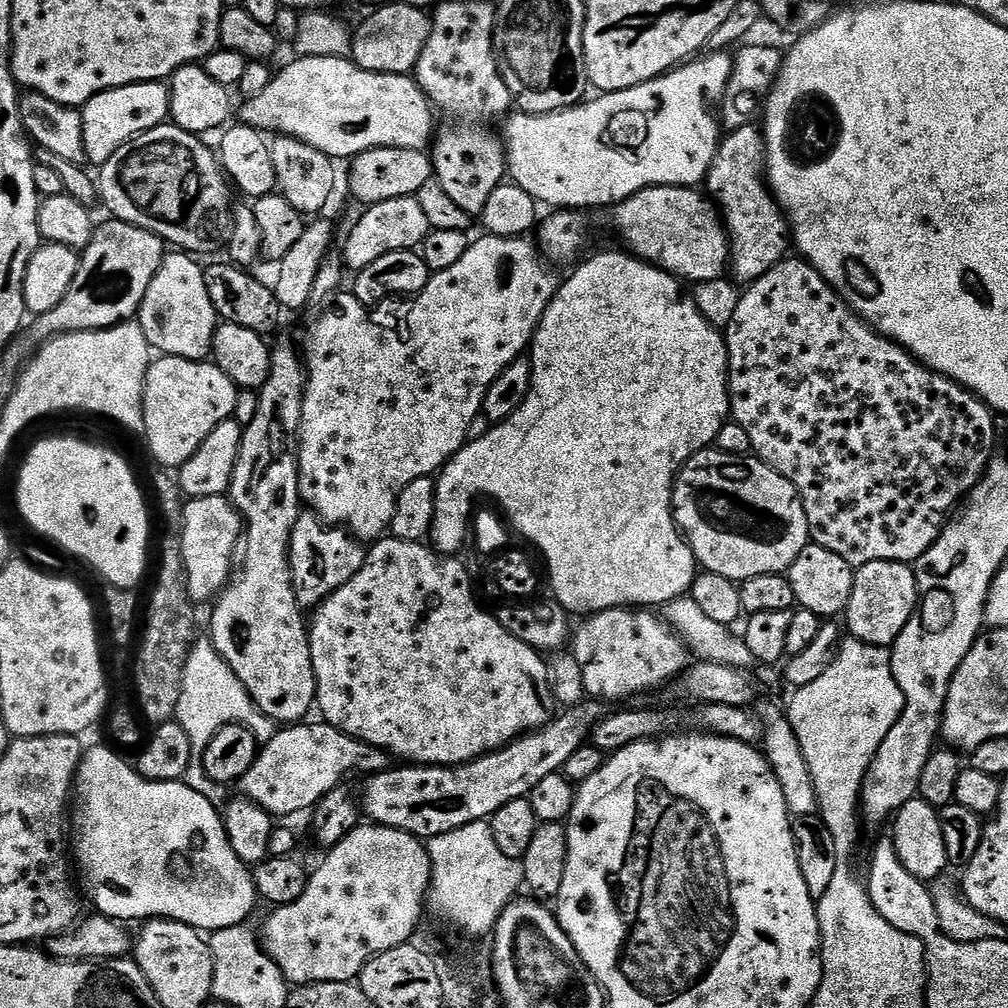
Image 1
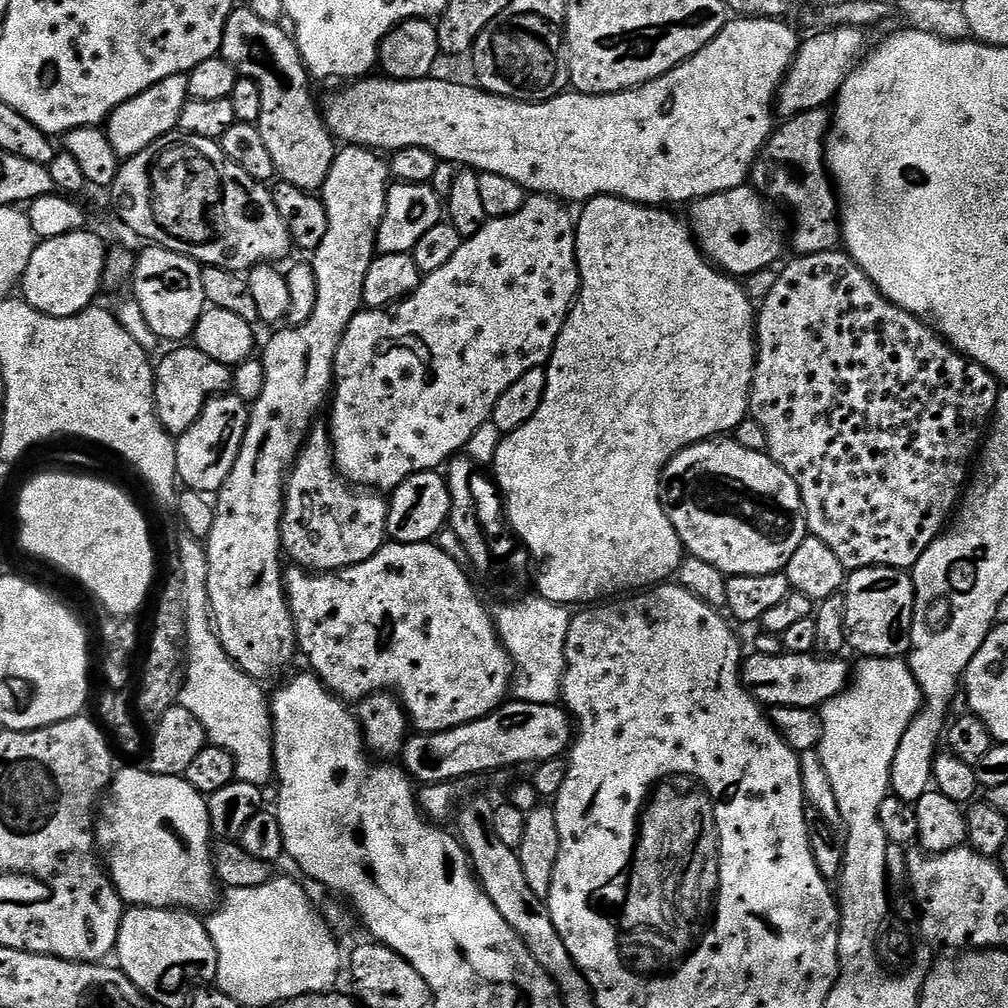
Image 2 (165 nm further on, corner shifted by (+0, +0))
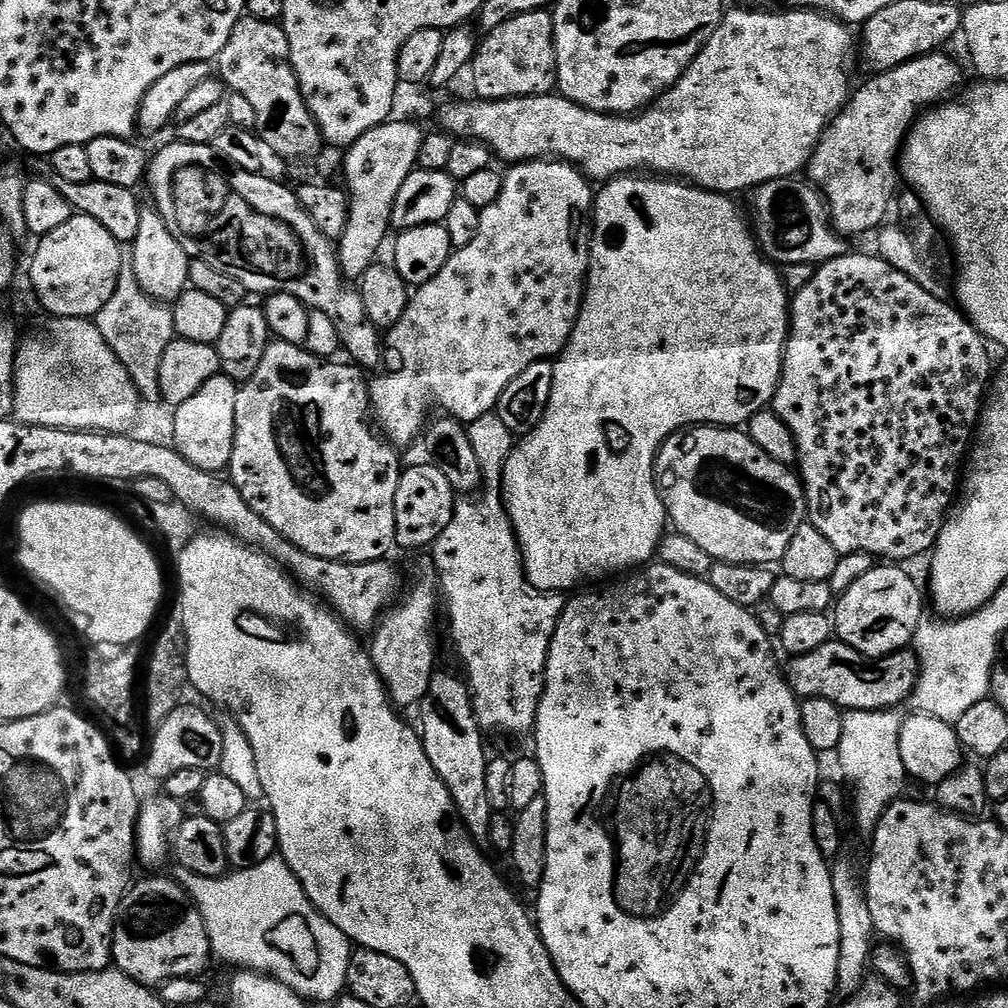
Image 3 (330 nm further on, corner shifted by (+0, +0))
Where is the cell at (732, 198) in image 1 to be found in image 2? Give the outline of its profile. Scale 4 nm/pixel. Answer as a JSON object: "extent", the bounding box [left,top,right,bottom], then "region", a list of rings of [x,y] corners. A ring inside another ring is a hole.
{"extent":[750,108,842,256],"region":[[[815,108],[809,112],[803,112],[797,116],[785,119],[783,121],[784,125],[779,125],[778,130],[773,131],[772,137],[765,144],[764,148],[761,150],[760,155],[757,156],[756,160],[752,164],[752,171],[750,173],[750,184],[751,187],[755,188],[757,192],[763,194],[769,201],[775,202],[775,200],[785,200],[786,203],[792,207],[792,212],[796,215],[796,225],[792,228],[792,236],[790,232],[790,248],[793,253],[809,256],[815,252],[831,252],[841,243],[842,237],[840,234],[840,206],[838,203],[838,193],[834,187],[833,181],[830,179],[826,171],[826,137],[830,131],[830,116],[824,108]]]}

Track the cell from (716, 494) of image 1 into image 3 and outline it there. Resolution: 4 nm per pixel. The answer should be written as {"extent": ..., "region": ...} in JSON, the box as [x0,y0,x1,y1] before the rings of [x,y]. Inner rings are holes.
{"extent":[656,426,808,565],"region":[[[689,426],[669,436],[656,458],[656,487],[660,490],[660,497],[671,527],[683,536],[689,536],[691,540],[698,542],[698,546],[702,546],[702,550],[706,550],[706,554],[710,554],[713,561],[721,564],[779,565],[781,558],[786,554],[786,546],[790,546],[790,538],[794,538],[794,534],[798,534],[798,526],[806,522],[808,502],[804,498],[804,486],[799,475],[789,465],[779,464],[774,458],[770,458],[766,450],[759,448],[749,438],[747,431],[737,430],[732,426]]]}

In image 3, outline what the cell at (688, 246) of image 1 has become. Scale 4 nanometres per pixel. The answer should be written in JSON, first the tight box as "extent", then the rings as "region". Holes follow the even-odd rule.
{"extent":[751,178,845,266],"region":[[[804,178],[771,180],[761,184],[751,196],[756,216],[760,219],[758,243],[761,252],[769,260],[780,266],[796,263],[819,266],[845,255],[845,237],[832,227],[828,205],[824,203],[824,195],[815,184]]]}

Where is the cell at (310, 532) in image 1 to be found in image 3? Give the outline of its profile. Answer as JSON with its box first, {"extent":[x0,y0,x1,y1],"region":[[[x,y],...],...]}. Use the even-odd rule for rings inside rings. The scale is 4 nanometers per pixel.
{"extent":[230,339,402,564],"region":[[[273,339],[269,343],[266,354],[262,354],[262,363],[258,365],[254,378],[243,381],[236,394],[236,409],[234,410],[236,441],[230,465],[230,479],[233,486],[242,494],[242,498],[246,498],[248,505],[279,536],[284,537],[295,548],[300,548],[306,554],[317,556],[323,560],[341,560],[343,564],[369,564],[375,560],[385,559],[389,555],[388,551],[397,547],[394,500],[398,498],[402,456],[397,445],[385,439],[375,427],[373,427],[374,429],[368,428],[370,380],[369,377],[364,377],[367,376],[365,369],[352,362],[347,362],[348,364],[332,363],[336,362],[323,356],[315,356],[313,352],[309,352],[307,348],[298,344],[278,339]]]}

